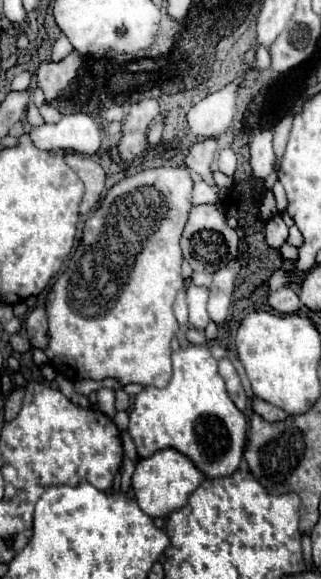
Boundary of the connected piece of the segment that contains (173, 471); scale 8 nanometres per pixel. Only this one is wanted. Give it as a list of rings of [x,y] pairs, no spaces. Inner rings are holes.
[[[163,449],[147,459],[137,461],[135,473],[131,477],[131,487],[135,491],[135,501],[143,513],[149,517],[169,517],[175,509],[187,503],[187,497],[201,485],[203,475],[175,449]]]

